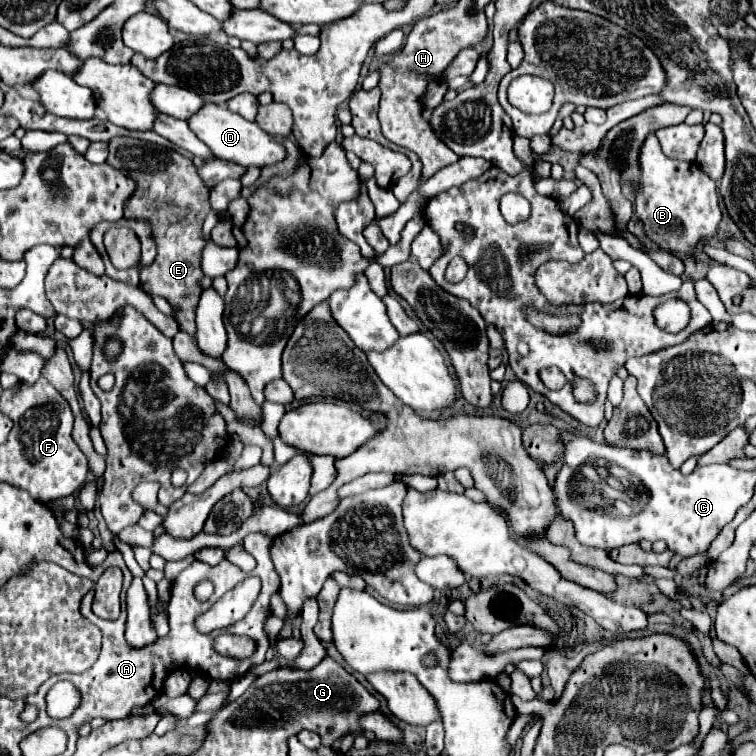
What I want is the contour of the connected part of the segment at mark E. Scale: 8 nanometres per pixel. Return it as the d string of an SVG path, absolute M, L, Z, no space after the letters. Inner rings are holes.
M115 136L107 144L107 164L137 180L137 192L133 192L133 196L125 202L125 216L145 216L145 220L153 226L155 240L161 246L155 262L139 268L141 288L151 288L153 296L165 298L175 308L179 330L193 336L195 308L199 302L203 278L201 250L205 238L201 234L201 226L211 210L209 188L201 182L191 158L181 156L177 150L125 136Z

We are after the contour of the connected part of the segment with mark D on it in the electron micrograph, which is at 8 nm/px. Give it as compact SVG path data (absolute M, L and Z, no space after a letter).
M203 104L201 112L193 114L187 120L187 124L189 124L191 132L203 144L207 144L207 148L213 152L215 158L231 160L241 166L259 166L259 168L285 158L285 148L275 138L271 138L267 132L263 132L255 122L249 122L243 116L237 116L235 112L229 112L227 106Z

